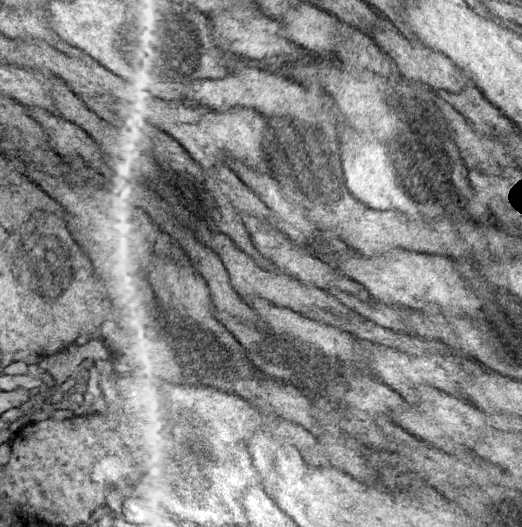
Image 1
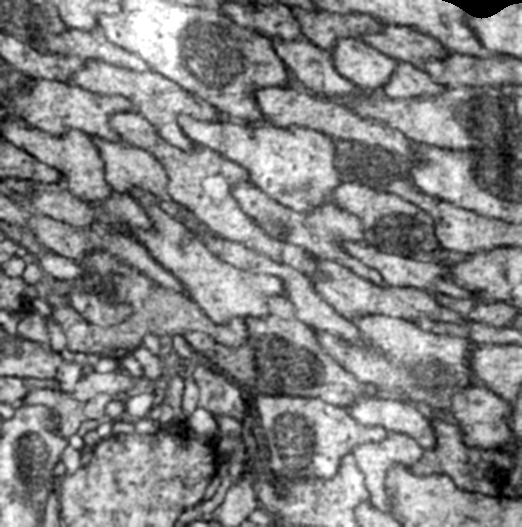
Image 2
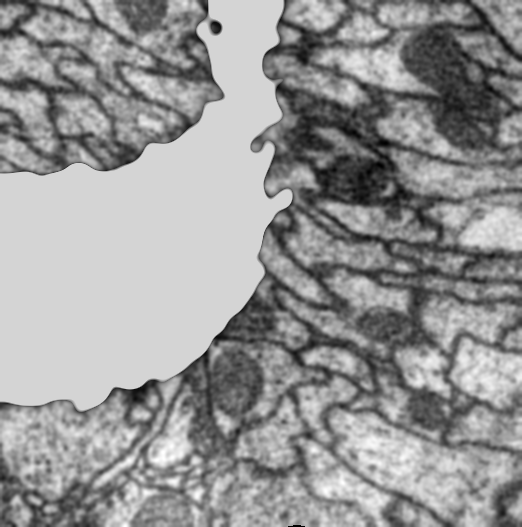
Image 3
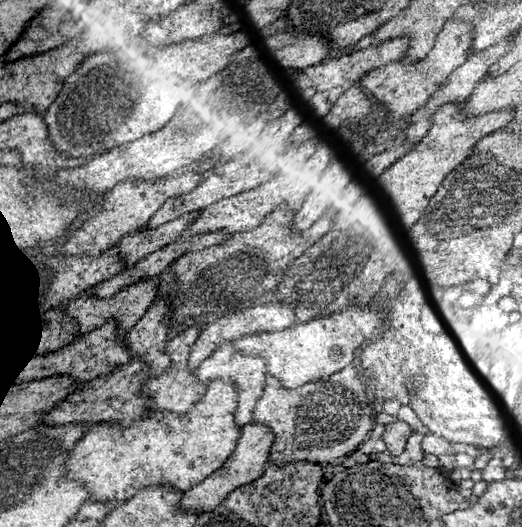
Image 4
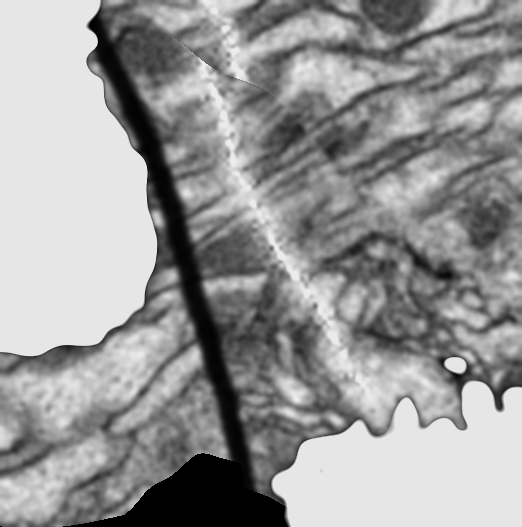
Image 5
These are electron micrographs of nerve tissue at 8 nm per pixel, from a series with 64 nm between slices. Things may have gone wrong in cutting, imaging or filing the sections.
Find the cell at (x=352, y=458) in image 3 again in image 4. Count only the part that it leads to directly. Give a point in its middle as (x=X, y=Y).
(x=114, y=461)

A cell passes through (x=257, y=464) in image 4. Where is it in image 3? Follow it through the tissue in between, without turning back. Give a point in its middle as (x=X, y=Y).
(x=330, y=479)

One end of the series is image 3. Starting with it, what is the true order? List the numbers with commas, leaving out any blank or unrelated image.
3, 2, 5, 1, 4

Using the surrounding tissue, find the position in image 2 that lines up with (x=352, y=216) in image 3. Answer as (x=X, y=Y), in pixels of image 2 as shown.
(x=400, y=272)

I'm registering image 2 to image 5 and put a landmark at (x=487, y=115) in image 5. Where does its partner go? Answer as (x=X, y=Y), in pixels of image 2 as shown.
(x=103, y=160)

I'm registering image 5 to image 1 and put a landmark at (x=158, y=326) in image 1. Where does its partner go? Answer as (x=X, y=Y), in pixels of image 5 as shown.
(x=306, y=234)

